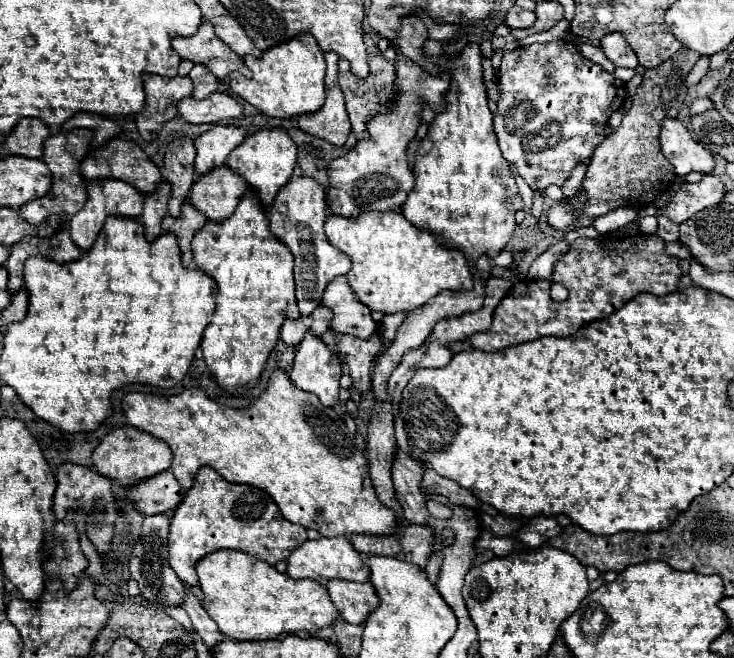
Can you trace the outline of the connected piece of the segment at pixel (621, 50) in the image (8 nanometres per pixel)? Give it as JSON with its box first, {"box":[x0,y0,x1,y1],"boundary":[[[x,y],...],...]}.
{"box":[601,33,639,69],"boundary":[[[619,33],[605,35],[601,39],[601,49],[605,51],[607,59],[613,61],[615,67],[631,67],[631,69],[635,69],[639,65],[637,55],[629,49],[627,39],[623,35],[619,35]]]}

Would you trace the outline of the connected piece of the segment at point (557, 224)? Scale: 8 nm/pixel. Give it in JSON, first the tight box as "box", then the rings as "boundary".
{"box":[549,201,575,231],"boundary":[[[561,201],[555,207],[549,209],[549,225],[553,225],[555,229],[567,231],[571,229],[571,223],[575,221],[575,215],[571,213],[571,203],[569,201]]]}

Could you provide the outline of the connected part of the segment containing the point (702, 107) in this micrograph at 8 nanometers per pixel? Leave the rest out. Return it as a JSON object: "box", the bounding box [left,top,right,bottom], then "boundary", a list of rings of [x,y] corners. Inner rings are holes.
{"box":[690,98,714,116],"boundary":[[[698,98],[690,104],[690,112],[693,116],[714,108],[713,102],[709,98]]]}

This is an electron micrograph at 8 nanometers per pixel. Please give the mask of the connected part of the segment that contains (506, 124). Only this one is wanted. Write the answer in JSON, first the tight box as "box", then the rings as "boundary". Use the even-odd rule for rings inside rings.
{"box":[493,39,627,191],"boundary":[[[557,39],[543,45],[533,43],[529,47],[507,51],[499,67],[497,83],[499,101],[497,111],[493,114],[493,127],[501,153],[507,163],[515,165],[525,183],[539,191],[545,191],[549,185],[561,187],[567,181],[571,169],[593,155],[595,147],[605,139],[605,127],[611,113],[621,107],[627,95],[623,81],[615,79],[601,65],[587,61],[567,39]]]}

